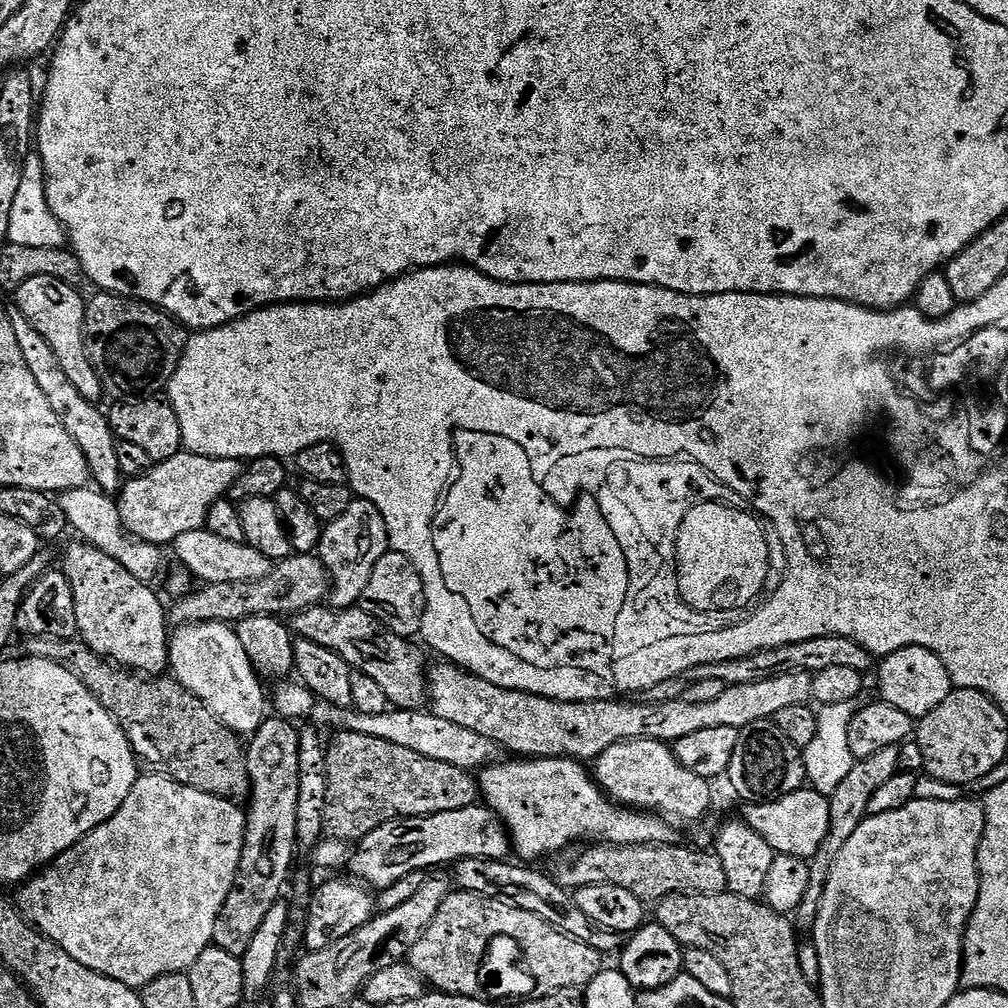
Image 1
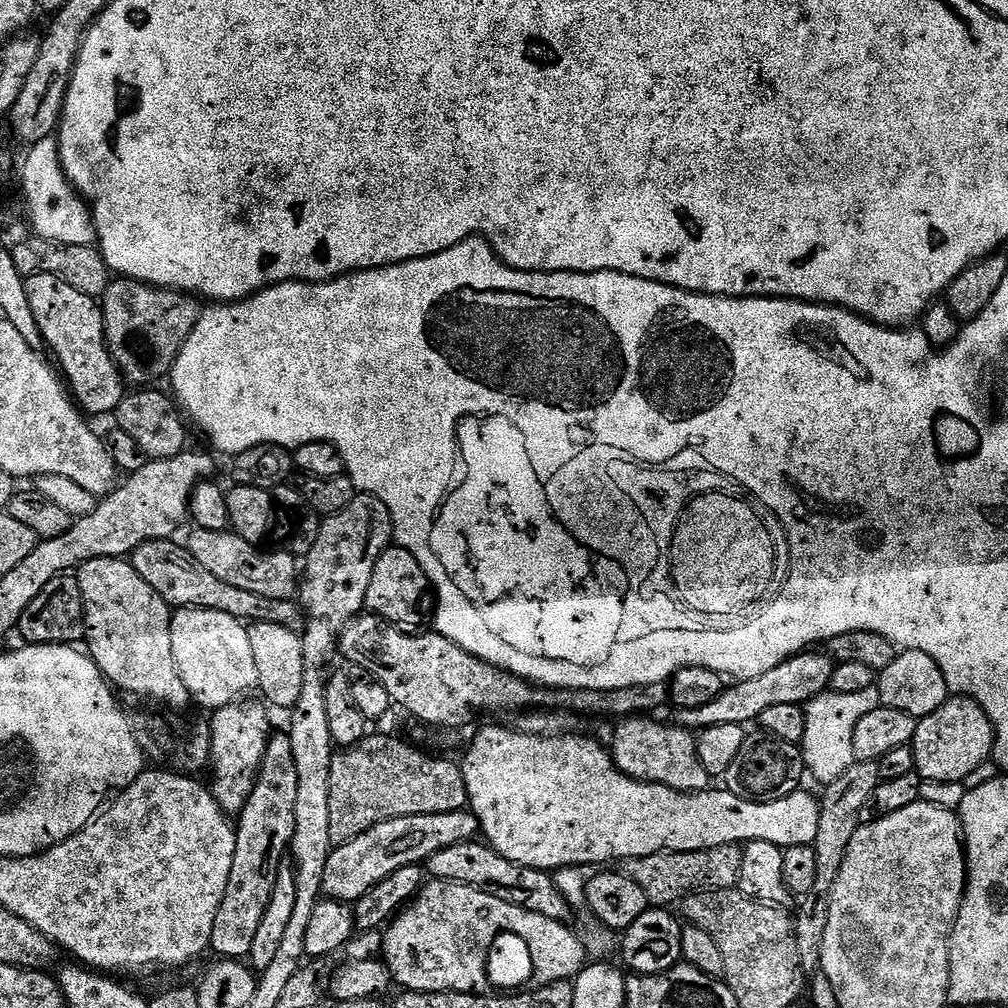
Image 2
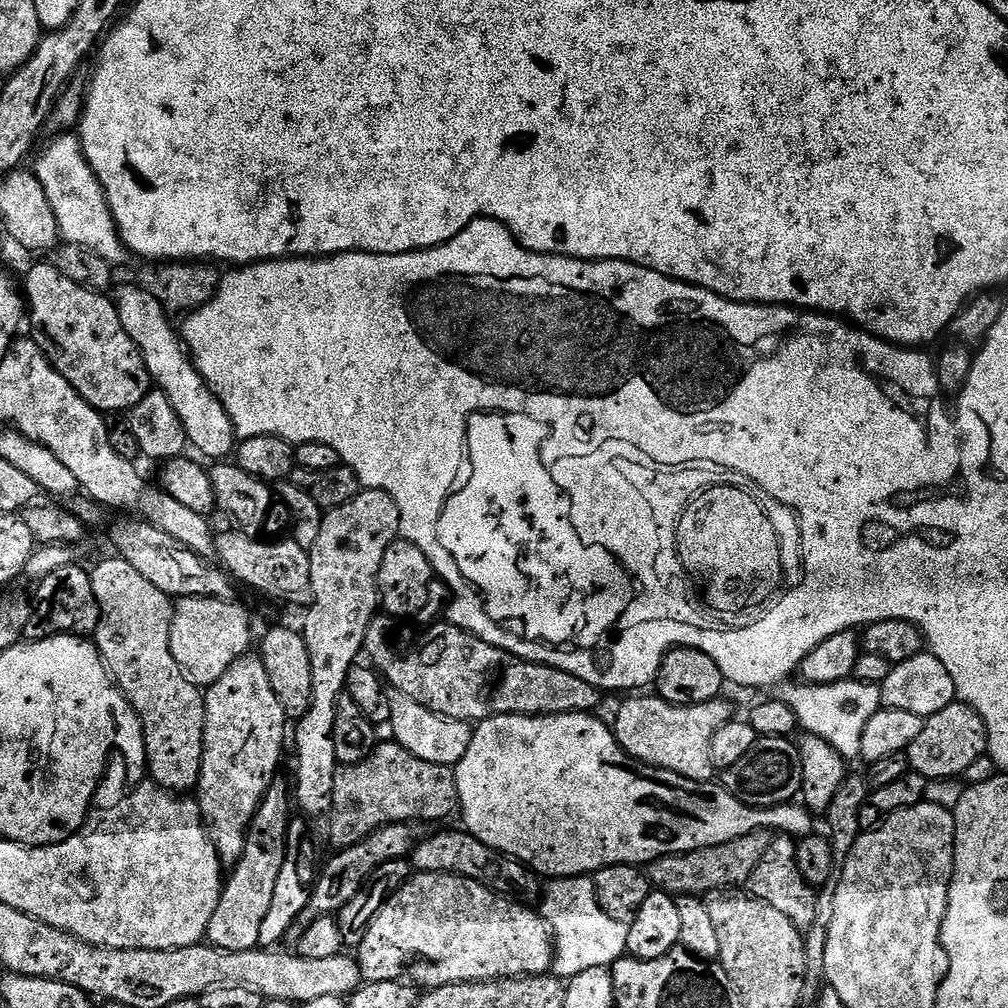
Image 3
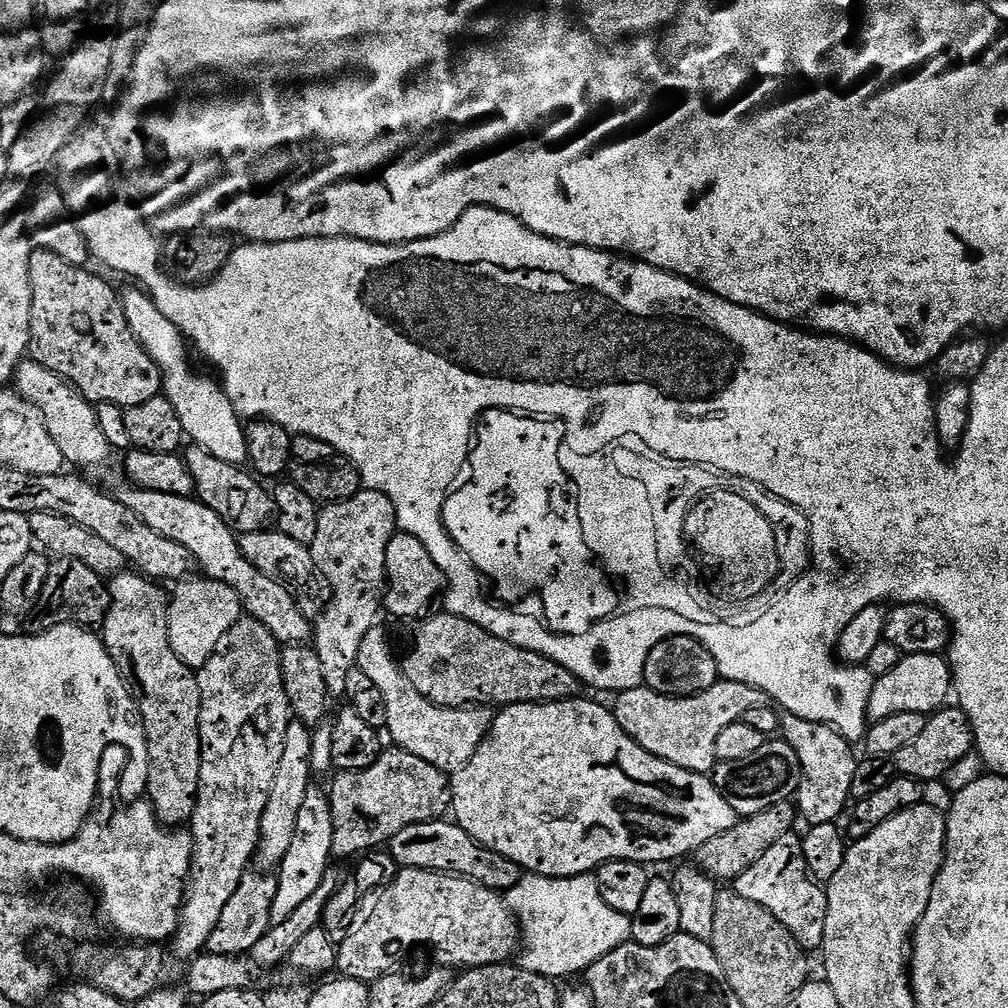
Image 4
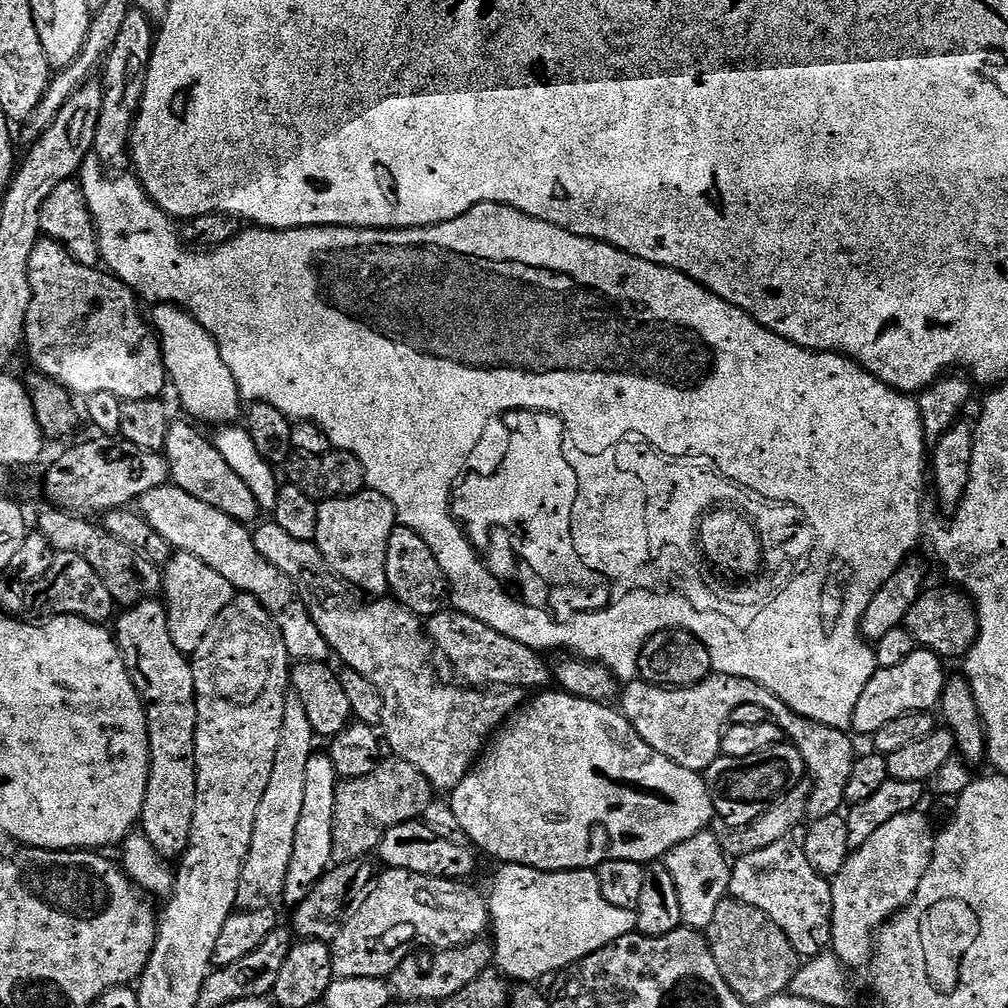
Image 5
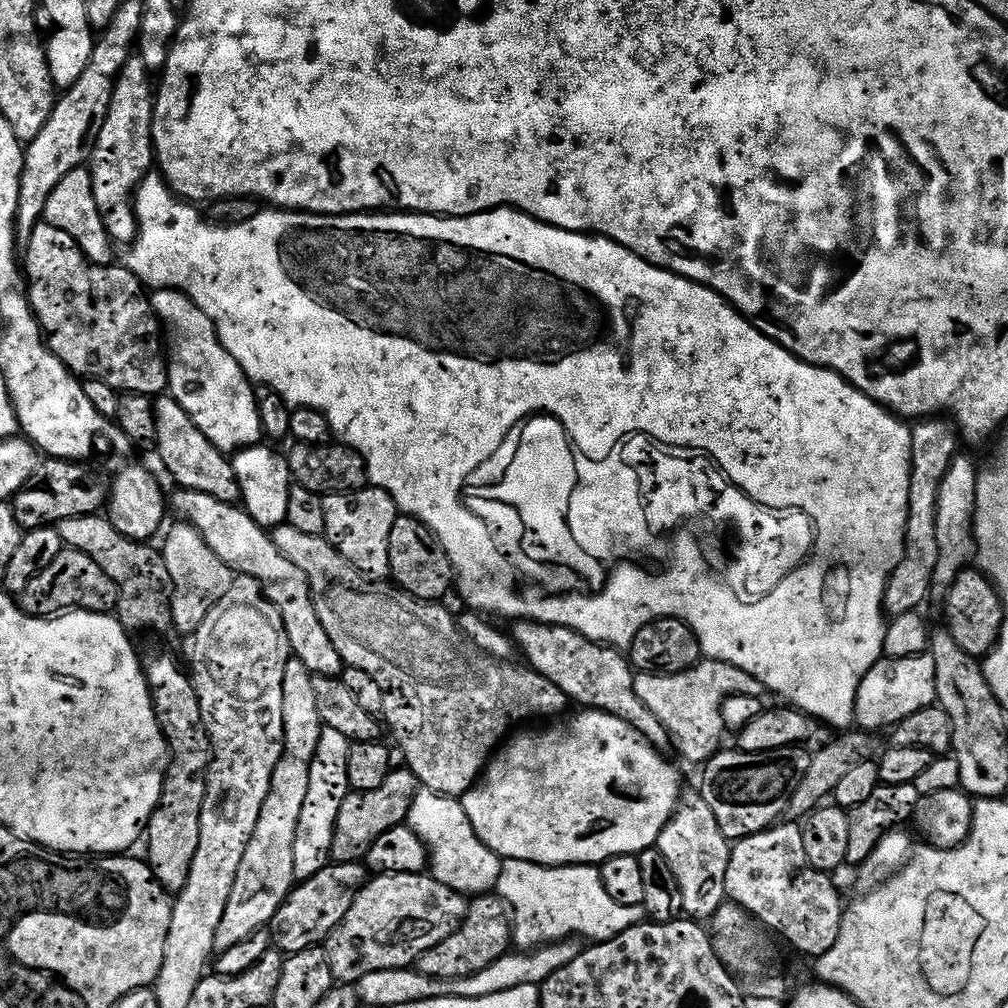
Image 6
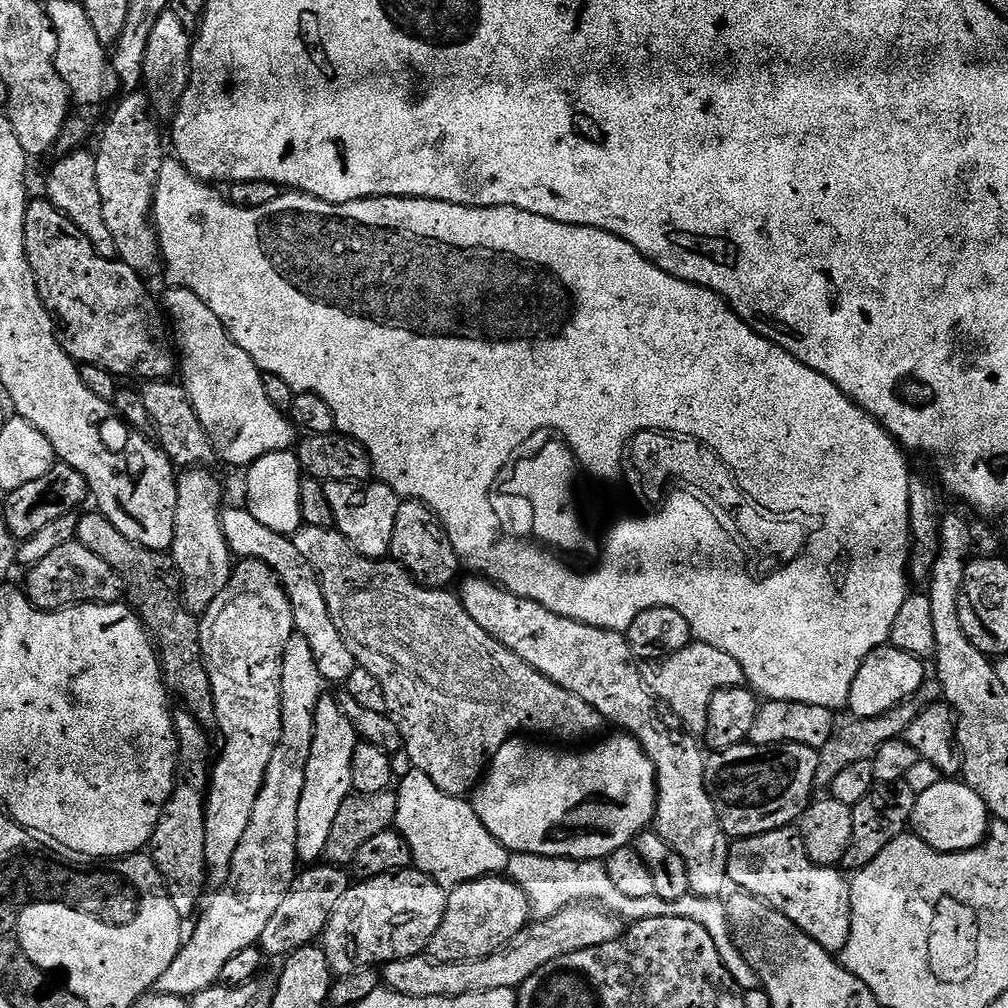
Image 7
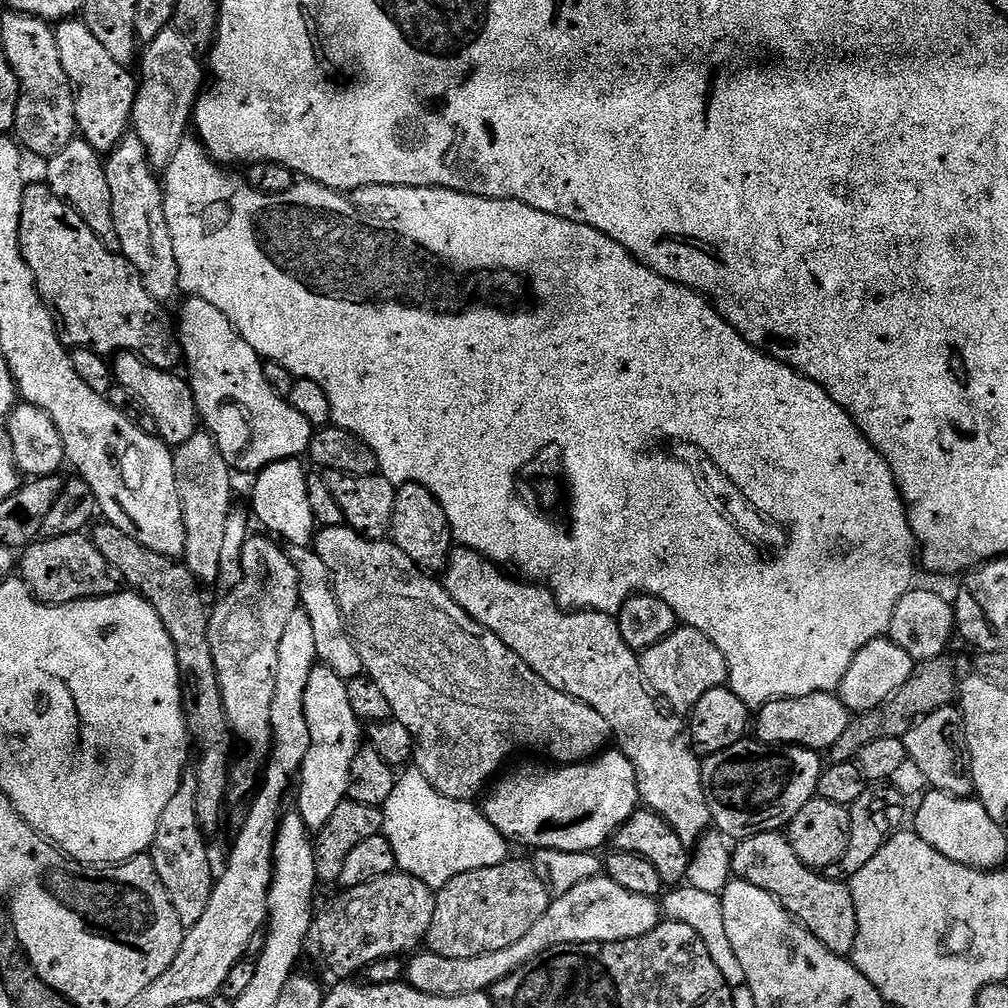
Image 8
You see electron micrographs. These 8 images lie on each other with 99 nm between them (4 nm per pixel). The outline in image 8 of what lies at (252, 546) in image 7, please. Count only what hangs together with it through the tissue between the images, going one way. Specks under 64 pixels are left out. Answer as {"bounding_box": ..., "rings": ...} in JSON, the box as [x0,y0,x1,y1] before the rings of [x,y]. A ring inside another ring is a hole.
{"bounding_box":[287,547,364,680],"rings":[[[289,547],[287,553],[292,565],[298,570],[301,605],[306,610],[306,614],[310,614],[310,622],[314,625],[317,661],[323,667],[334,670],[334,674],[338,674],[344,680],[353,680],[364,672],[364,663],[344,624],[344,615],[338,606],[336,589],[332,587],[332,575],[330,570],[326,570],[326,562],[322,562],[322,558],[318,558],[318,554],[311,547]]]}

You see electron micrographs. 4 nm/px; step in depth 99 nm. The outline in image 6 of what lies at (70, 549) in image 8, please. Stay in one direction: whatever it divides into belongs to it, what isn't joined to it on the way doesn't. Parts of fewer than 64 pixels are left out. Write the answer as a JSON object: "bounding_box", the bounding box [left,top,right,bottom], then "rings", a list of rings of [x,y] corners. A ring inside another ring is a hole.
{"bounding_box":[22,547,120,617],"rings":[[[65,547],[63,552],[46,566],[26,586],[22,593],[22,607],[32,616],[53,617],[69,610],[83,610],[86,612],[111,613],[119,605],[120,591],[116,583],[86,554],[77,548]]]}

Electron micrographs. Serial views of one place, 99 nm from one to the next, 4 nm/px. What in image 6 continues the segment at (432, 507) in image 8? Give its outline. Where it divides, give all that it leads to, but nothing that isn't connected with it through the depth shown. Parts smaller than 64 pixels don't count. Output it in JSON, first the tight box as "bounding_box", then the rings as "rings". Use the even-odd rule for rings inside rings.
{"bounding_box":[390,515,454,601],"rings":[[[397,515],[394,530],[390,530],[390,566],[391,579],[406,589],[411,596],[420,600],[443,601],[444,595],[454,588],[454,569],[446,550],[438,542],[434,533],[417,516]]]}

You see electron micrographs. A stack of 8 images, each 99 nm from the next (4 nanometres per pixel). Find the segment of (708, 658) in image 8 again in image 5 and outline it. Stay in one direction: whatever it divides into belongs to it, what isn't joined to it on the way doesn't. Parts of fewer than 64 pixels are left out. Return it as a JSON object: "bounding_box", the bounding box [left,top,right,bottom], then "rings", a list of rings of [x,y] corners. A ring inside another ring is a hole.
{"bounding_box":[618,674,858,821],"rings":[[[713,674],[689,688],[662,688],[658,684],[647,684],[645,680],[637,678],[623,685],[618,696],[619,700],[619,711],[651,748],[658,750],[658,754],[670,758],[678,766],[701,774],[707,772],[710,765],[721,756],[720,743],[724,737],[724,729],[728,727],[734,710],[738,710],[738,706],[760,704],[762,710],[768,712],[772,723],[784,731],[785,737],[802,754],[806,776],[812,785],[810,798],[808,799],[807,819],[814,821],[818,818],[828,818],[837,815],[845,807],[846,781],[850,778],[850,770],[854,770],[854,762],[858,755],[858,749],[852,745],[853,737],[843,728],[835,728],[834,726],[826,726],[822,722],[814,722],[810,718],[790,710],[790,706],[786,706],[786,702],[782,702],[782,698],[778,698],[778,694],[766,690],[764,684],[754,682],[750,678]]]}

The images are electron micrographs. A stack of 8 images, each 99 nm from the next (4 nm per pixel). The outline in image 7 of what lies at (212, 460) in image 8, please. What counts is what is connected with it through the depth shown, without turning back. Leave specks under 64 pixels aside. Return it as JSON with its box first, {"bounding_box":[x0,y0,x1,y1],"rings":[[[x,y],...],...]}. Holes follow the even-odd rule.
{"bounding_box":[170,466,234,614],"rings":[[[204,466],[185,468],[176,477],[178,506],[174,514],[174,542],[170,549],[170,560],[174,565],[175,575],[176,572],[180,575],[182,599],[196,614],[207,612],[214,598],[218,598],[222,590],[226,590],[234,567],[234,557],[228,549],[220,521],[220,499],[224,492],[220,489],[219,478],[208,471],[212,470]]]}

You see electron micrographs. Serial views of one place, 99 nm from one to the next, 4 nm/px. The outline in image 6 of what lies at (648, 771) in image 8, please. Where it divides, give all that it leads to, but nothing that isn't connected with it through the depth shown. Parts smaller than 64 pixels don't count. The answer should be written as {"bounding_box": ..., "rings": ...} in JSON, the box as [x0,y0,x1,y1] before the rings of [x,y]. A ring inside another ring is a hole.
{"bounding_box":[510,619,732,922],"rings":[[[517,619],[510,629],[515,647],[524,651],[523,659],[527,667],[550,678],[558,690],[568,695],[569,701],[576,700],[588,710],[609,712],[625,720],[631,728],[635,728],[649,744],[657,749],[669,747],[668,731],[654,718],[654,714],[638,698],[636,678],[629,657],[619,648],[597,644],[595,640],[587,640],[569,628],[557,624],[539,624],[537,620]],[[528,659],[528,660],[527,660]],[[698,794],[685,795],[670,822],[656,839],[662,858],[670,862],[678,886],[682,890],[684,912],[697,922],[711,921],[718,906],[726,903],[726,866],[732,853],[729,840],[724,837],[714,818],[714,810]]]}

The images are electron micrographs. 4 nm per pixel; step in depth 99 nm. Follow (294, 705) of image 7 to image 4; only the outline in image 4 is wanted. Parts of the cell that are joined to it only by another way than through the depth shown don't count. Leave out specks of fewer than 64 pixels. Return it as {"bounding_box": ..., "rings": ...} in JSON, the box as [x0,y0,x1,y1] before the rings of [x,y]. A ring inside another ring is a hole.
{"bounding_box":[259,719,314,866],"rings":[[[293,719],[286,730],[286,742],[282,742],[282,758],[278,762],[278,770],[274,773],[274,786],[270,786],[270,794],[266,798],[266,810],[262,810],[260,823],[259,859],[264,859],[272,866],[278,866],[282,858],[290,850],[290,842],[294,838],[294,826],[298,822],[298,810],[302,810],[302,801],[306,798],[306,790],[313,787],[314,773],[310,762],[310,746],[313,729],[301,720]]]}

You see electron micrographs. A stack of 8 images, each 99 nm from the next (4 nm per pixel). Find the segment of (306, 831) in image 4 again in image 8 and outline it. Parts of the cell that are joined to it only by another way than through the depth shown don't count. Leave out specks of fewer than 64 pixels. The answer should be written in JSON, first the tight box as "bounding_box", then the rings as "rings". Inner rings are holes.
{"bounding_box":[298,666,362,834],"rings":[[[323,666],[316,667],[310,674],[309,680],[306,681],[304,709],[306,710],[306,726],[310,726],[310,750],[298,773],[299,784],[301,780],[298,811],[306,822],[309,832],[315,834],[320,831],[322,826],[326,826],[326,822],[330,822],[334,810],[338,810],[338,806],[342,806],[342,802],[348,799],[350,770],[354,766],[354,758],[362,746],[362,724],[357,720],[354,709],[350,706],[348,681],[338,674],[334,674],[334,670]]]}

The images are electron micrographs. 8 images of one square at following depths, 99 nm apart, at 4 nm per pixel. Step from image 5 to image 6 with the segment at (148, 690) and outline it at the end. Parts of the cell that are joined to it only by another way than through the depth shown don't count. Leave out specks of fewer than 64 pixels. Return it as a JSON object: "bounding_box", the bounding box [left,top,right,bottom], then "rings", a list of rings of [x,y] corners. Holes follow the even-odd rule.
{"bounding_box":[142,652,210,894],"rings":[[[156,652],[153,656],[145,655],[142,663],[144,665],[144,676],[148,680],[148,688],[152,691],[152,705],[156,711],[162,734],[168,740],[170,753],[168,774],[164,777],[164,793],[148,823],[146,833],[148,856],[146,855],[146,862],[152,868],[153,874],[156,875],[161,886],[169,894],[178,894],[184,889],[190,878],[190,866],[194,863],[194,854],[198,854],[198,834],[202,834],[202,806],[208,789],[206,773],[210,763],[208,732],[204,729],[200,699],[196,693],[196,687],[192,685],[192,677],[185,669],[183,672],[176,665],[175,658],[163,656],[162,653]]]}

